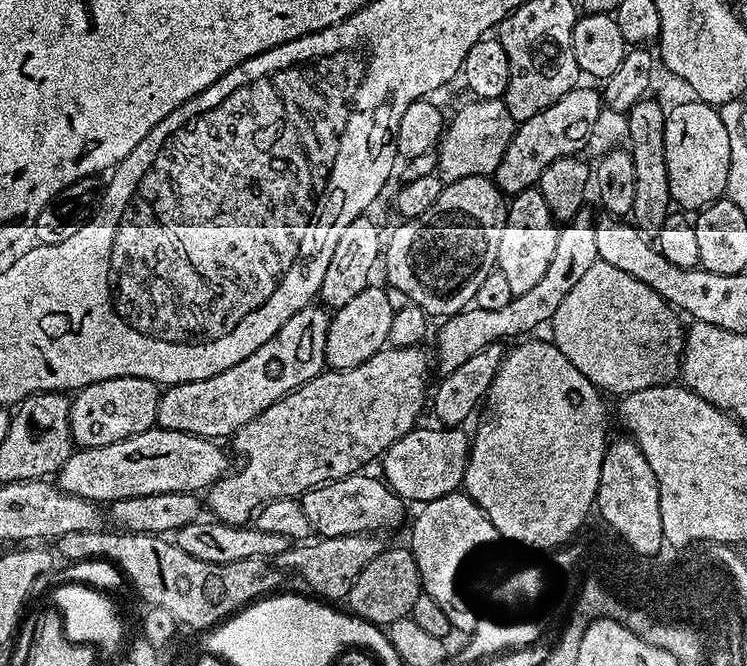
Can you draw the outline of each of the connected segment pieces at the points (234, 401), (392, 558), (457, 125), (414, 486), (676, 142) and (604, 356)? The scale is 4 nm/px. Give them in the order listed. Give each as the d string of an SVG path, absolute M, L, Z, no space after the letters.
M323 307L298 310L254 354L242 358L230 370L185 384L165 387L160 394L156 424L166 430L178 430L209 438L231 437L246 422L258 418L274 402L298 386L310 382L325 371L326 330L330 319Z
M385 547L378 554L378 558L374 558L374 562L370 562L370 566L366 566L362 574L358 574L354 586L350 586L346 604L349 604L347 607L351 615L359 616L360 619L368 620L377 626L387 626L390 622L409 615L420 595L420 575L411 551L407 547Z
M503 99L470 100L445 127L438 145L438 175L443 183L459 178L493 175L506 146L512 141L518 122L513 118Z
M417 426L405 436L398 437L384 451L382 479L401 500L423 506L451 492L461 491L470 455L470 436L459 428L423 428Z
M699 98L691 99L685 104L674 105L667 113L664 128L666 173L669 175L671 203L684 210L699 210L710 206L726 193L726 178L730 175L730 134L713 105L706 104Z
M598 259L587 270L574 288L562 299L557 312L551 318L551 343L572 363L590 383L608 392L627 394L653 388L659 384L673 383L680 376L680 357L684 351L681 317L646 282L638 282L626 270L610 266L610 262Z

